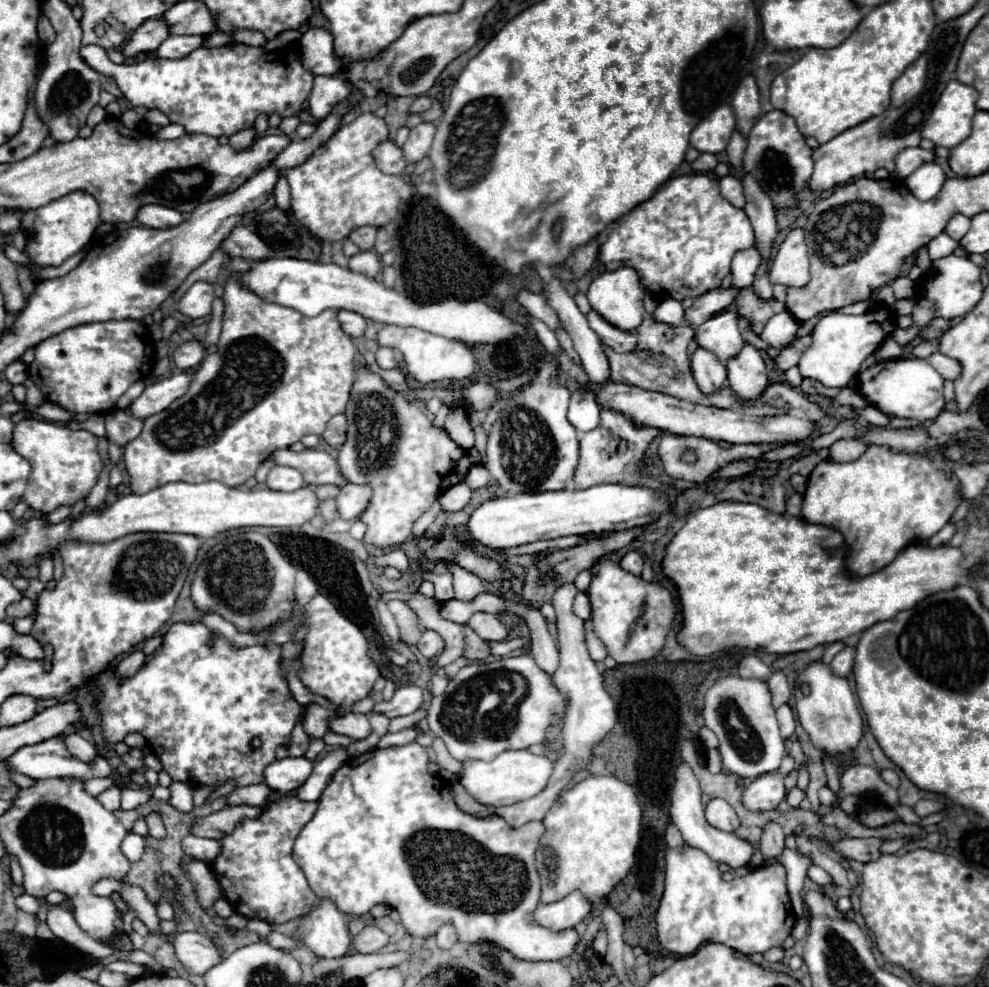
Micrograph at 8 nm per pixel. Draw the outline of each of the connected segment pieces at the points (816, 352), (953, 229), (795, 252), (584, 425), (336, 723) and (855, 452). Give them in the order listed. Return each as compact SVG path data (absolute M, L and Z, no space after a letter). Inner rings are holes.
M877 306L859 316L829 312L815 324L811 332L813 344L799 360L801 376L815 378L825 386L843 388L853 376L857 376L861 362L869 354L873 354L893 330L895 330L895 314L891 312L891 308L885 308L885 306Z
M955 214L955 216L947 222L947 226L945 226L945 234L949 234L953 240L961 240L961 238L967 234L969 224L971 224L971 220L969 220L967 216Z
M789 230L785 242L779 246L779 252L769 270L771 284L785 286L805 286L809 282L809 258L805 244L805 230Z
M573 392L569 412L567 412L567 420L579 432L589 432L589 430L597 428L599 406L595 402L595 396L589 394L589 392Z
M345 714L345 716L333 716L327 720L327 726L335 734L345 734L355 740L363 740L371 732L371 724L365 714Z
M851 438L851 440L837 440L831 448L829 448L829 458L835 462L853 462L857 460L863 452L865 452L865 444Z

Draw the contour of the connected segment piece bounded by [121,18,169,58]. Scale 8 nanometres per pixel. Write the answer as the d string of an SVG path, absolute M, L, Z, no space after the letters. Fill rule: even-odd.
M151 18L141 24L129 38L129 42L121 48L125 58L133 58L137 54L153 52L161 46L161 42L169 36L169 28L161 18Z

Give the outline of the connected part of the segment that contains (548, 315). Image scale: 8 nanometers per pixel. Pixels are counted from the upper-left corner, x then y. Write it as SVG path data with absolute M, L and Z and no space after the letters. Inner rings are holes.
M523 288L523 290L517 292L515 298L517 298L517 302L519 302L531 316L543 320L551 330L561 328L561 324L559 324L559 320L557 320L557 314L547 306L543 294L535 294L535 292Z

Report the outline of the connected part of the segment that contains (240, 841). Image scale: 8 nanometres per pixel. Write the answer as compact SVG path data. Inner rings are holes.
M295 794L281 796L267 804L259 818L245 818L231 834L219 838L221 852L211 862L223 898L245 918L259 918L269 924L285 924L307 914L319 900L309 888L305 874L291 856L293 842L301 828L313 818L315 802L303 802Z

